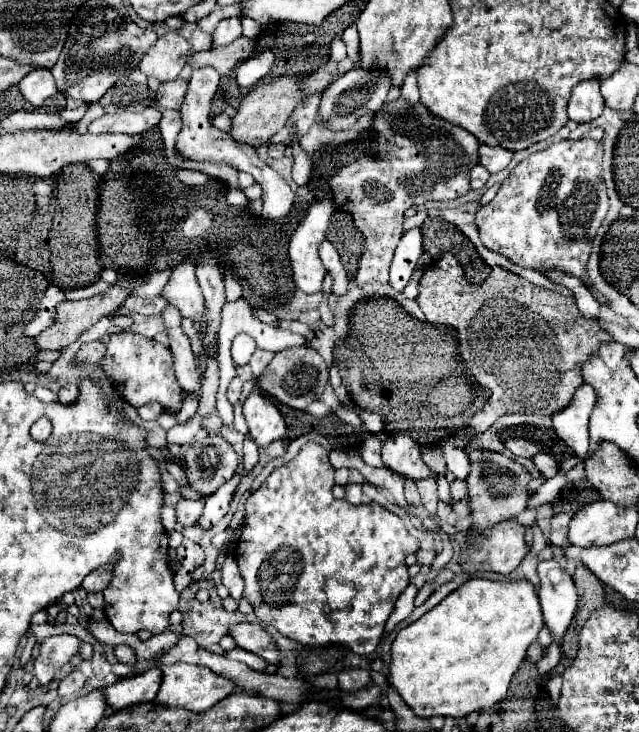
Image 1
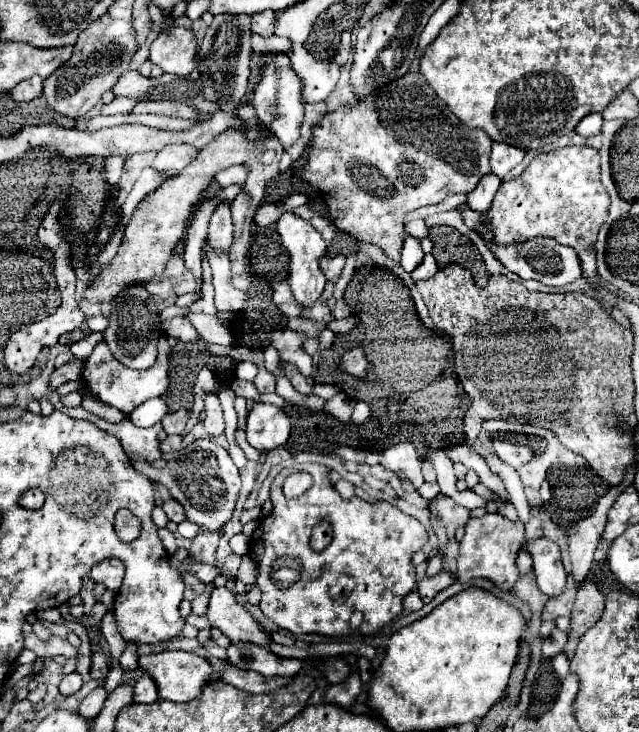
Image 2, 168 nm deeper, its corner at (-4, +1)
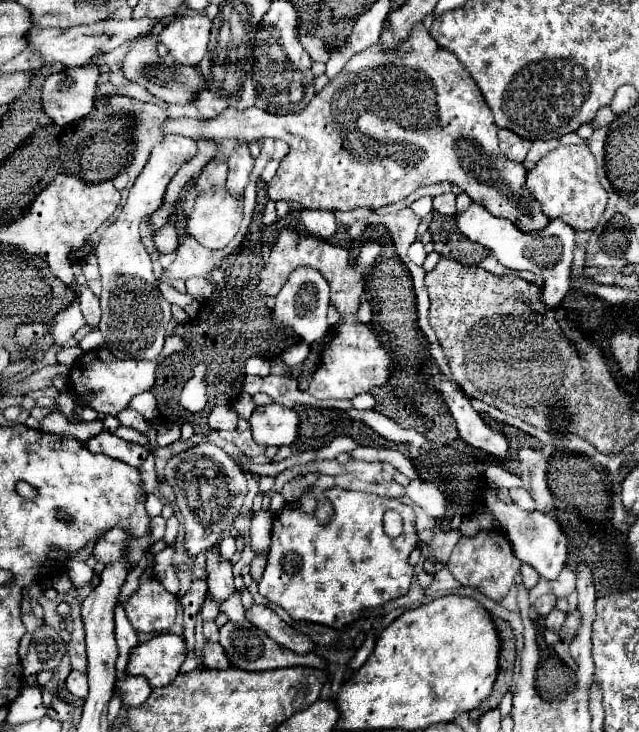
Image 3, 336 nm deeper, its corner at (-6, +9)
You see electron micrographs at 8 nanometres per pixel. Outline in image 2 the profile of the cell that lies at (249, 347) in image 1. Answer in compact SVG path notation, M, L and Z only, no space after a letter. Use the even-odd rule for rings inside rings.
M241 361L241 363L237 363L237 367L235 367L235 375L237 375L239 379L253 381L255 375L257 375L257 367L255 367L251 361Z

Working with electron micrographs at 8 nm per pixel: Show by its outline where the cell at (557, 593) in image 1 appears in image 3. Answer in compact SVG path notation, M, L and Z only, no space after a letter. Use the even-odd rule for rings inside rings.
M485 489L485 505L501 523L501 531L507 535L511 549L521 563L531 565L543 579L555 579L561 573L567 559L567 537L553 517L541 511L523 511L515 503L503 503L493 489Z

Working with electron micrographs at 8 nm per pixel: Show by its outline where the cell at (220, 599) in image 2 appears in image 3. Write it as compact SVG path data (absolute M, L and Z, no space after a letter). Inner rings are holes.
M209 551L205 567L207 567L209 595L219 599L219 601L229 599L229 595L235 593L233 573L231 573L231 561L223 559L217 551Z

